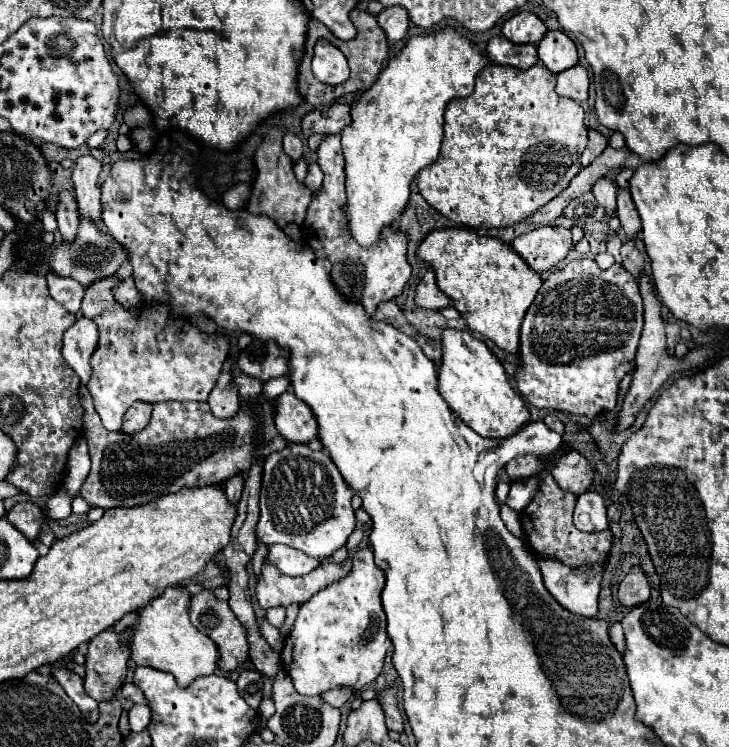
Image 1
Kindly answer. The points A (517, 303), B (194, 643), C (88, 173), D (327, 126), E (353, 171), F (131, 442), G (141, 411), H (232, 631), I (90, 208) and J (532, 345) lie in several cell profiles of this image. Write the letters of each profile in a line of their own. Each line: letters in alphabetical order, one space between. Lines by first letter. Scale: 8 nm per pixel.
A
B
C I
D
E
F
G
H
J

